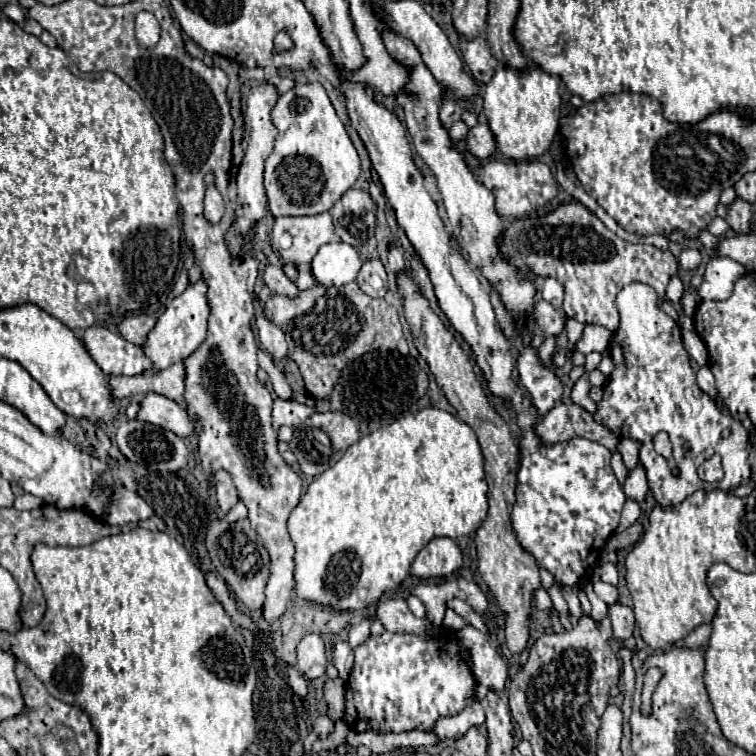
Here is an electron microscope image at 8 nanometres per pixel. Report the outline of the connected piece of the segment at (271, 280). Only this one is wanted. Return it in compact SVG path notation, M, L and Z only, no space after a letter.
M268 265L266 271L264 271L264 275L262 275L262 281L266 283L266 287L272 293L286 295L286 297L294 297L298 293L296 285L284 275L284 271L282 271L280 265Z

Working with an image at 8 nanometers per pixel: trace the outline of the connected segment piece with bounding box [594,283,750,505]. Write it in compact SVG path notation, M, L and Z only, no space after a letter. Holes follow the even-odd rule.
M630 283L618 293L620 327L610 341L610 357L614 371L604 385L604 397L594 413L596 423L608 427L616 437L634 439L640 445L640 465L646 469L648 487L660 505L678 505L698 489L734 489L750 481L748 465L748 432L740 421L724 413L698 385L690 365L690 355L684 349L678 323L668 317L660 305L656 291L644 283ZM722 429L730 429L730 437L722 438ZM658 431L670 435L674 461L680 467L680 477L670 475L668 461L654 451L652 437ZM714 453L722 459L724 479L704 483L698 477L698 467Z

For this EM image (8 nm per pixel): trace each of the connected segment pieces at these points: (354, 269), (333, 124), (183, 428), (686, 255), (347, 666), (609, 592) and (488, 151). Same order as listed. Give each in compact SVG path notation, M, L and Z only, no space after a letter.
M334 241L334 243L326 243L318 249L310 267L312 267L314 279L320 285L340 287L340 285L346 285L356 279L360 267L362 267L362 261L354 247L350 247L344 241Z
M320 83L294 85L278 97L272 109L272 123L278 133L264 165L264 189L270 215L302 217L330 211L360 177L360 157L324 87Z
M146 393L146 397L140 401L140 411L136 419L168 429L178 437L188 437L198 427L198 423L194 423L194 419L186 415L186 409L158 393Z
M684 249L684 251L680 253L680 257L678 257L678 263L680 263L680 267L686 269L686 271L696 269L696 267L700 265L700 251L698 251L698 249Z
M336 641L334 645L334 653L332 653L332 661L340 673L340 679L348 679L350 671L352 671L352 665L354 665L354 651L352 647L348 645L348 641Z
M596 581L596 583L594 583L594 591L596 591L596 595L598 595L602 601L606 601L608 605L618 601L618 591L616 591L614 585L608 585L608 583L604 583L604 581Z
M480 123L468 131L464 145L466 145L466 151L478 159L486 159L496 151L496 143L494 143L494 135L490 127Z

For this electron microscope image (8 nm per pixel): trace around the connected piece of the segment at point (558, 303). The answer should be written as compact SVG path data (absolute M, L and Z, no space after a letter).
M548 277L546 281L544 281L544 289L542 289L542 295L544 295L544 299L548 301L548 303L552 303L560 313L564 313L562 311L562 299L564 299L564 287L556 281L556 279L552 279L552 277Z

